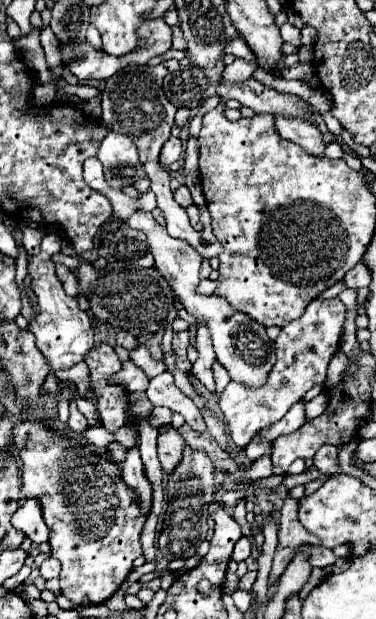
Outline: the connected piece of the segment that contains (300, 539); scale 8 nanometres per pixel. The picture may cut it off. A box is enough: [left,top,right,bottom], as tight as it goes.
[269,495,323,585]

